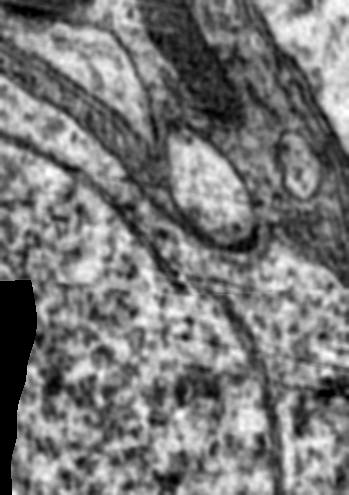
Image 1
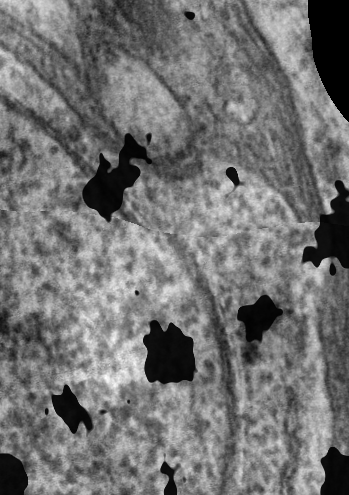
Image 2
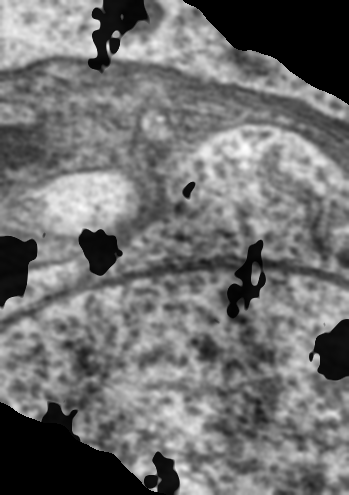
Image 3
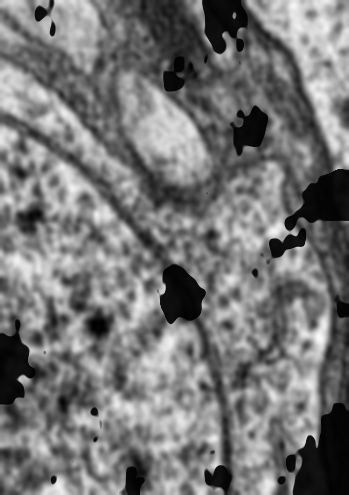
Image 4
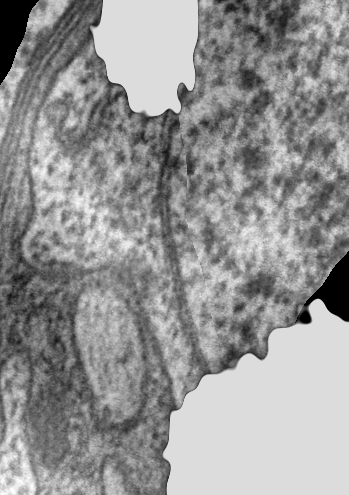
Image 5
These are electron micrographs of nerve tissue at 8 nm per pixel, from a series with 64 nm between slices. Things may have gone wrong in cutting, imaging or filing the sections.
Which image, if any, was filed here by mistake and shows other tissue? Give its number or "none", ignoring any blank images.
none

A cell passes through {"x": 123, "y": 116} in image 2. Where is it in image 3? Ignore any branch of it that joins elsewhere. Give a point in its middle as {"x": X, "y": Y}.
{"x": 82, "y": 205}

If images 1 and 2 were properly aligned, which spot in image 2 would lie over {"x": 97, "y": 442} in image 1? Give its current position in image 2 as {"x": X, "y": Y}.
{"x": 47, "y": 378}

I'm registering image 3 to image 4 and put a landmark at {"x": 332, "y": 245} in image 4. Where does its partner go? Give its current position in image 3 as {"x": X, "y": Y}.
{"x": 245, "y": 107}

